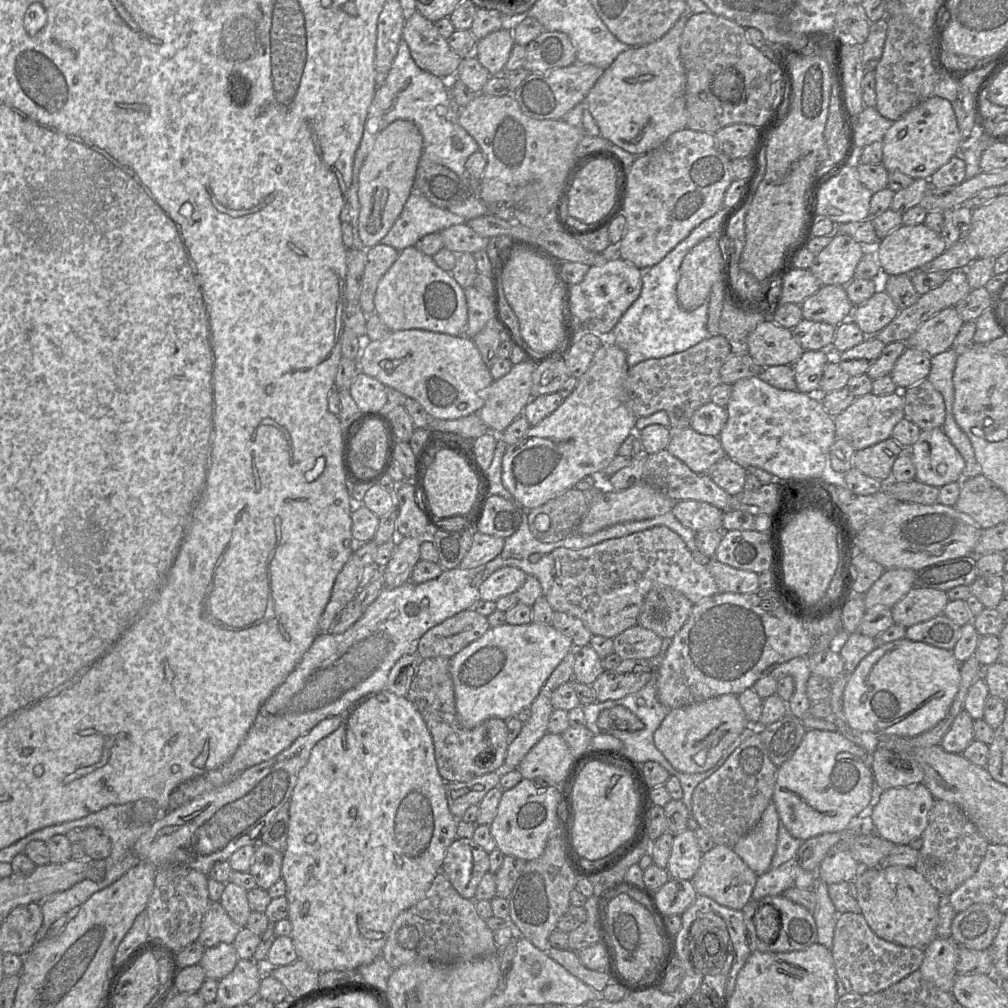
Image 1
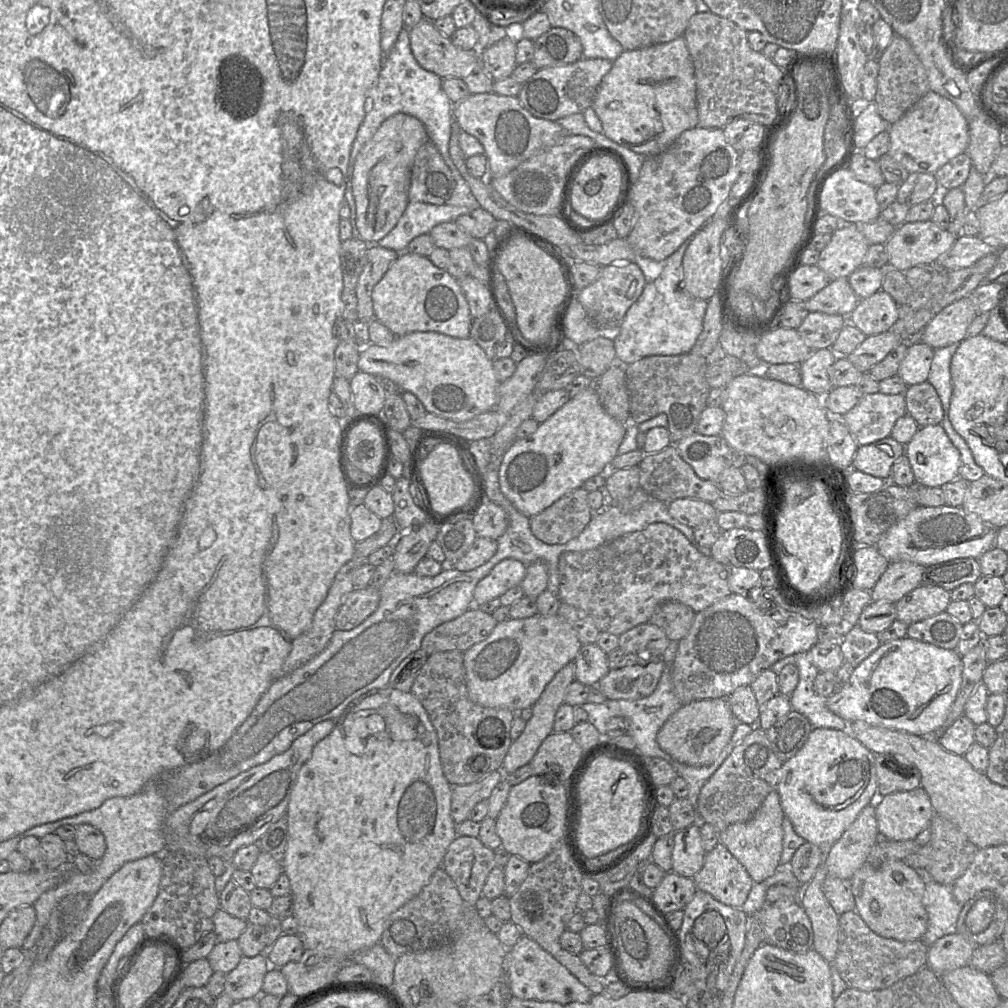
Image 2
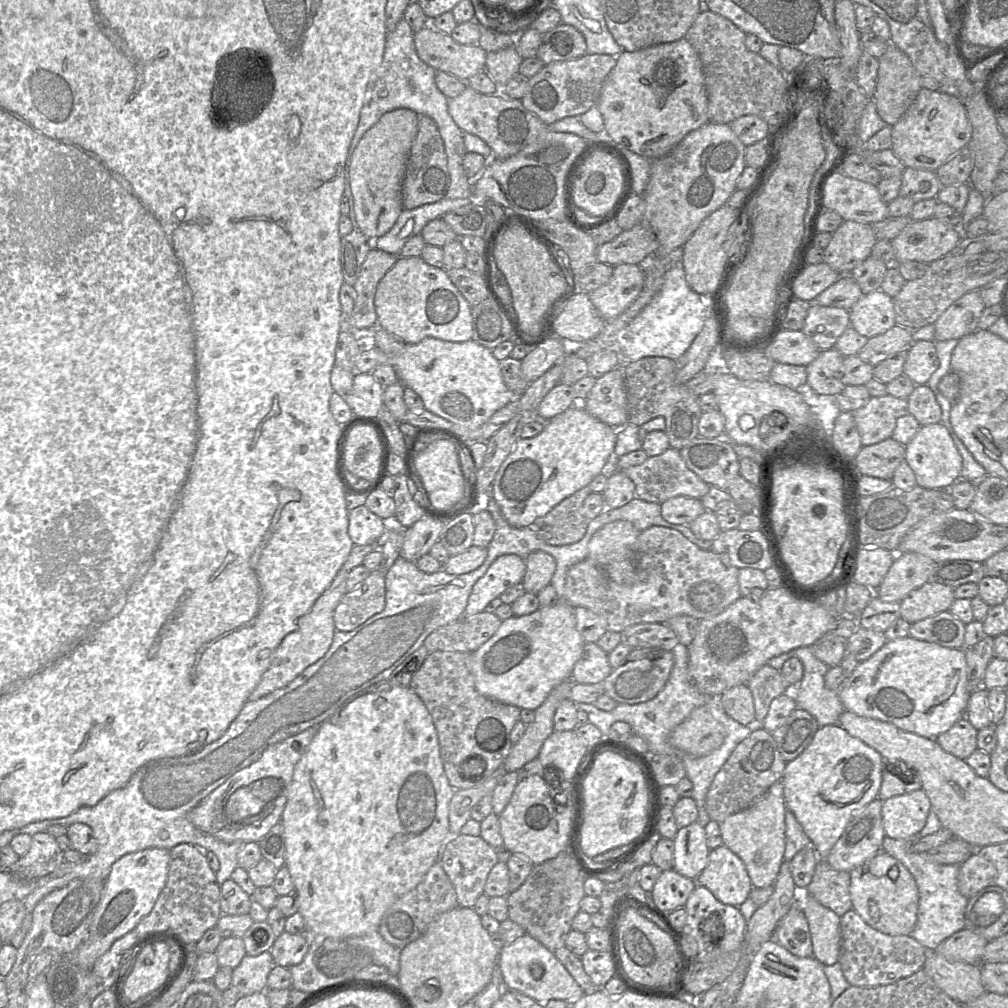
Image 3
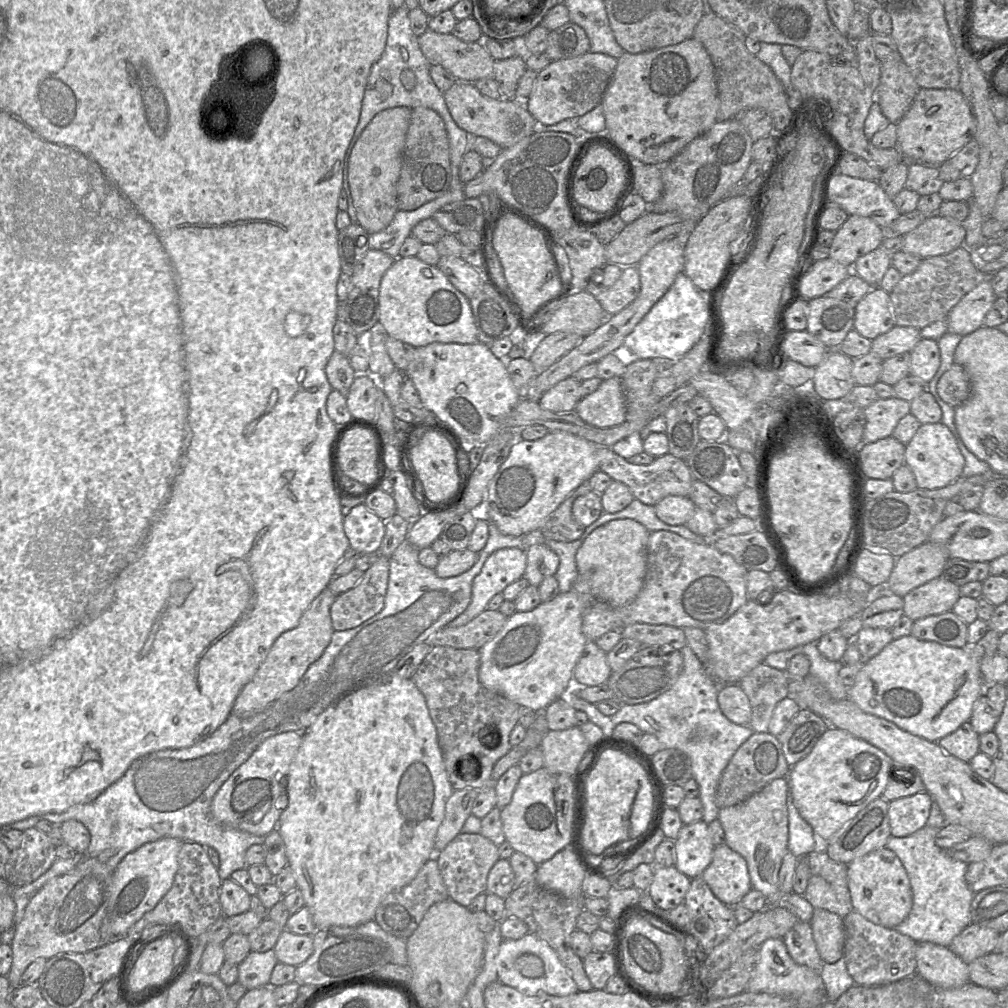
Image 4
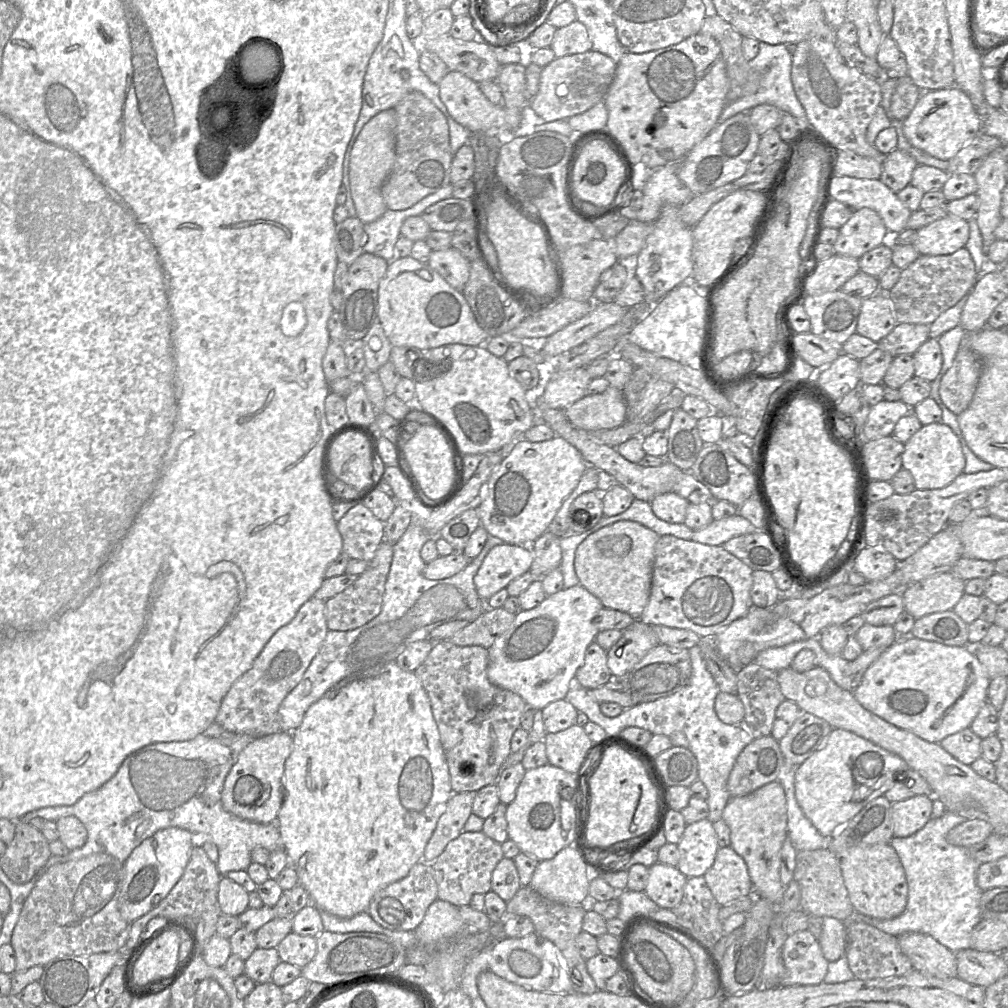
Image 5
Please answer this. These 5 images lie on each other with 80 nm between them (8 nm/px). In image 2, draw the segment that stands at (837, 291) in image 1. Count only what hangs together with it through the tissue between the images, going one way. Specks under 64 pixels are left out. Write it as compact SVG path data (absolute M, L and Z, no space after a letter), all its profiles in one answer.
M848 278L831 280L815 296L805 302L809 312L823 312L848 317L859 302Z

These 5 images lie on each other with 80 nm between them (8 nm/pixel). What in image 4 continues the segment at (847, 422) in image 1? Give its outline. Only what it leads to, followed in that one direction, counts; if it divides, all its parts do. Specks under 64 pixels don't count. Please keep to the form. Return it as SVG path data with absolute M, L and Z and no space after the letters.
M893 397L877 399L864 409L866 424L863 443L873 443L892 436L898 422L910 414L910 402Z

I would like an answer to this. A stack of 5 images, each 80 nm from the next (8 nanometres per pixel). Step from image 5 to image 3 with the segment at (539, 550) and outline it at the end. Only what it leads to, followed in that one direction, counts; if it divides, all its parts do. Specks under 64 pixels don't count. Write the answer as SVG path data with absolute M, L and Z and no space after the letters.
M535 551L525 558L526 572L522 584L526 592L537 595L538 592L550 584L556 571L555 558L543 551Z

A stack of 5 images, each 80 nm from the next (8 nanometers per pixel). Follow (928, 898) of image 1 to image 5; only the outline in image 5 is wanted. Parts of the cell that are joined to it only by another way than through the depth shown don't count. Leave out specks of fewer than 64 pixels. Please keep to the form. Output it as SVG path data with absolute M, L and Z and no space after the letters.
M889 843L848 848L838 857L855 912L872 918L890 919L905 910L908 897L906 875L898 854Z

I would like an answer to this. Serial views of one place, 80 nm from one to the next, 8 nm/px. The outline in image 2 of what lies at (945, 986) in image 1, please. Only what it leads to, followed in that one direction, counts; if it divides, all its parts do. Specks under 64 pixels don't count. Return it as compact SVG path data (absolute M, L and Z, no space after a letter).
M955 932L941 937L929 946L927 965L938 975L969 965L976 945Z

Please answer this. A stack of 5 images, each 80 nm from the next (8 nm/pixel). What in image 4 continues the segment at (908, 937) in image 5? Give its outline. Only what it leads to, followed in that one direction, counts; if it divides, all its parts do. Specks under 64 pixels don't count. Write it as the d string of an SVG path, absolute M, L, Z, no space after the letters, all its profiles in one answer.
M917 942L916 962L916 974L939 988L956 988L971 983L968 963L949 947Z

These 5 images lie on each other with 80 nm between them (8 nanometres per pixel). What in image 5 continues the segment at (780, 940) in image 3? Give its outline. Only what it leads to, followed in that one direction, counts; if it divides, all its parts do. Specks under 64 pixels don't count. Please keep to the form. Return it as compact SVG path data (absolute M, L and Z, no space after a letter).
M809 930L787 937L782 948L782 959L785 967L783 987L818 985L827 974L829 962Z

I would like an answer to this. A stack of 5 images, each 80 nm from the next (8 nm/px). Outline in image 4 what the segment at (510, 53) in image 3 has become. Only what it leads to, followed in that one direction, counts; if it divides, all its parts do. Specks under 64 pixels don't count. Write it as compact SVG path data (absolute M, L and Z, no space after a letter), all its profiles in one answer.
M521 49L517 55L511 58L494 60L492 76L504 99L517 100L515 99L517 84L526 70L525 54L531 53L524 53Z

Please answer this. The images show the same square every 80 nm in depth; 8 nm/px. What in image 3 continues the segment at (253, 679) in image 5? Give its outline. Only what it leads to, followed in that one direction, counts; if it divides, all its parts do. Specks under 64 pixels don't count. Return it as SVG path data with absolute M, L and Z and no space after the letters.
M341 568L329 587L315 601L310 611L300 617L297 629L283 638L282 642L271 656L271 662L268 669L262 675L259 684L252 691L249 697L250 700L260 699L275 690L287 686L307 667L317 662L326 654L330 648L333 640L333 634L336 630L333 619L334 611L341 598L348 592L348 574L349 571Z

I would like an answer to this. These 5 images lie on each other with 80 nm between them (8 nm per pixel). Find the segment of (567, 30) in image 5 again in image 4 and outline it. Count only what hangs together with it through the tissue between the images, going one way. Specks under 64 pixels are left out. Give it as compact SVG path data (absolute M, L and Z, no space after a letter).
M569 22L547 36L546 56L550 61L576 57L589 52L589 39L579 25Z

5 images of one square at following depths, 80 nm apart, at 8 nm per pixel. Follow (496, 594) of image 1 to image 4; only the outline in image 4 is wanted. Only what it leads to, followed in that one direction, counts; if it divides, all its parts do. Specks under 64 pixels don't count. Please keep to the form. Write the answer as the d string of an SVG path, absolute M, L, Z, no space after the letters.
M502 548L494 551L473 580L469 606L445 627L466 625L485 611L496 594L502 593L509 584L523 577L526 566L527 553L524 549Z

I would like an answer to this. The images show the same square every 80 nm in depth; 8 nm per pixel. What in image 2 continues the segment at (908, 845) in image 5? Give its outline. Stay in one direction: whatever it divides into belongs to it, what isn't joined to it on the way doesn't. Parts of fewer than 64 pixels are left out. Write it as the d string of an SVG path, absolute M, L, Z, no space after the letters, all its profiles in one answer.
M926 869L915 870L925 883L928 914L927 929L920 940L929 947L941 937L957 932L957 921L963 905L954 898L952 886L934 881Z

